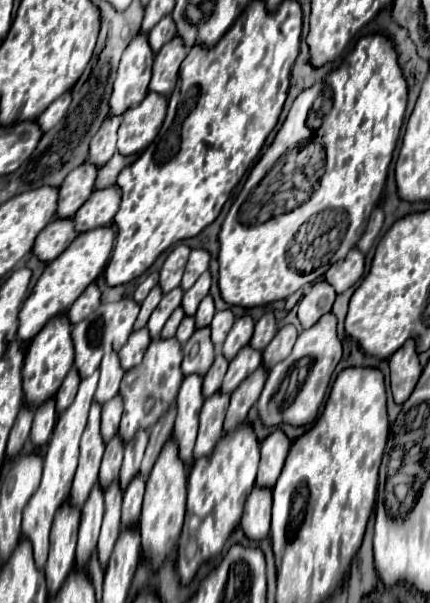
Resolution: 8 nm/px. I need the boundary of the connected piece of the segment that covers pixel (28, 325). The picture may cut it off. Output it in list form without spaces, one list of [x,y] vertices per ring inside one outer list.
[[[98,226],[98,230],[88,230],[86,234],[78,234],[74,242],[52,262],[48,262],[46,270],[38,278],[36,286],[32,288],[30,296],[26,298],[18,320],[18,338],[28,342],[32,340],[40,328],[54,316],[62,314],[72,306],[72,302],[84,292],[84,288],[98,278],[98,274],[106,268],[106,262],[110,258],[112,246],[114,246],[114,228],[112,226]]]

